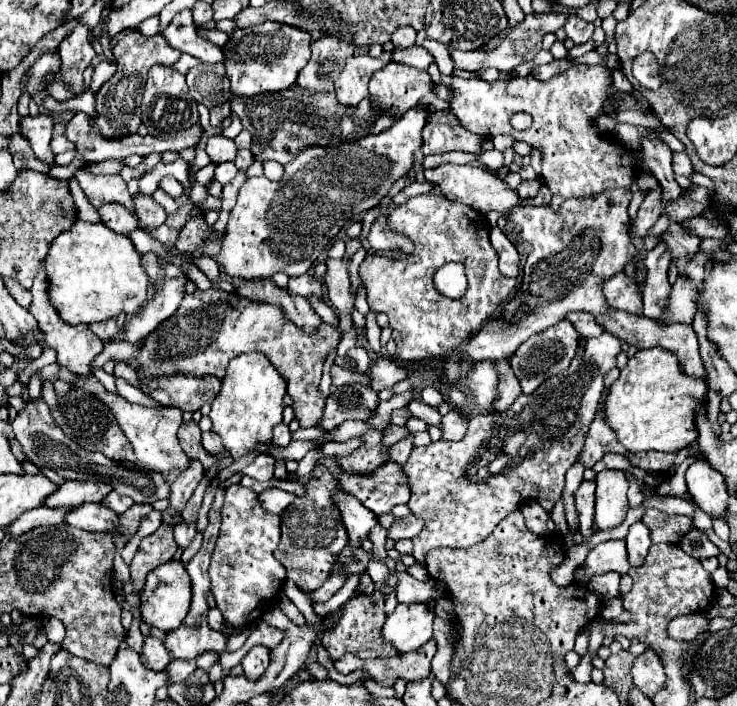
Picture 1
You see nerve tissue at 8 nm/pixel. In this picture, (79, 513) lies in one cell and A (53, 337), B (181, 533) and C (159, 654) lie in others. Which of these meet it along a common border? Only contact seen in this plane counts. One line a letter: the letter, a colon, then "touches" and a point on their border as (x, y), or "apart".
A: apart
B: apart
C: apart

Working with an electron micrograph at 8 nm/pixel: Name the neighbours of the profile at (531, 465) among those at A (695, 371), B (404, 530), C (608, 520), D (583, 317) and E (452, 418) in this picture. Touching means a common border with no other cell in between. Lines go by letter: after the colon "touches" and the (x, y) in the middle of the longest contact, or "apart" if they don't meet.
A: touches (613, 335)
B: touches (419, 519)
C: apart
D: touches (592, 337)
E: touches (462, 437)

